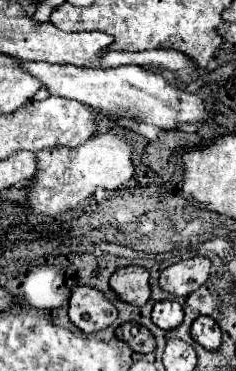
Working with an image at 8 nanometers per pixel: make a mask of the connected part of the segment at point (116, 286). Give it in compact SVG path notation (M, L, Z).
M128 265L118 269L112 277L110 277L110 287L118 293L118 297L126 303L132 305L146 305L146 301L150 299L150 273L144 267L138 265Z

